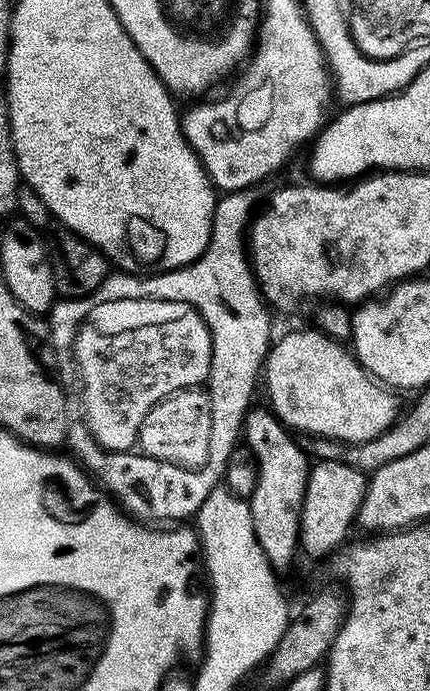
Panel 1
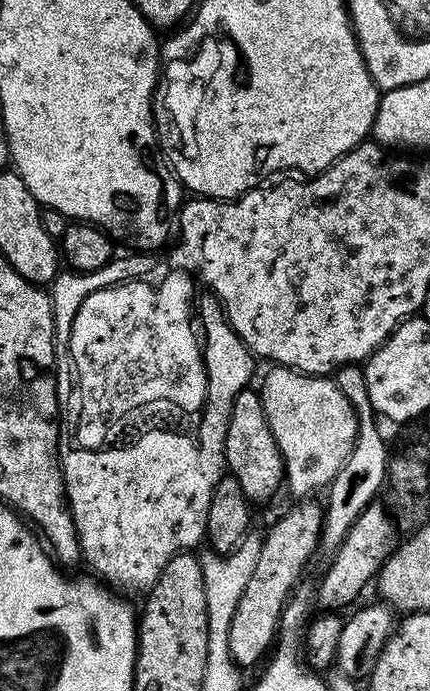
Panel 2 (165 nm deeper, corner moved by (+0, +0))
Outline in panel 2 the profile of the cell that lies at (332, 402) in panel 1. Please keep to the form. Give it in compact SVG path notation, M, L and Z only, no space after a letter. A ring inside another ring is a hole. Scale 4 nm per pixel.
M269 367L264 376L264 385L259 385L260 401L266 414L266 422L278 442L278 450L284 459L286 488L296 498L308 498L319 490L327 489L338 470L346 462L356 441L356 415L342 390L338 390L335 379L328 376L306 376L293 368Z

